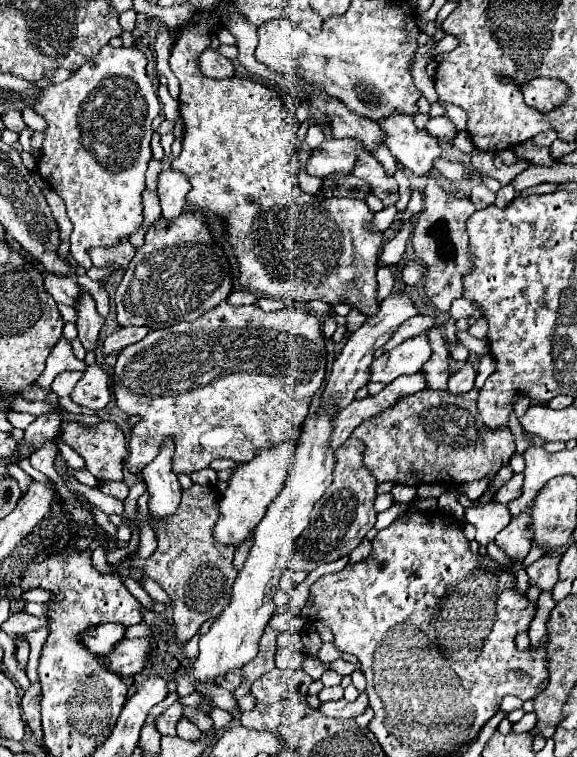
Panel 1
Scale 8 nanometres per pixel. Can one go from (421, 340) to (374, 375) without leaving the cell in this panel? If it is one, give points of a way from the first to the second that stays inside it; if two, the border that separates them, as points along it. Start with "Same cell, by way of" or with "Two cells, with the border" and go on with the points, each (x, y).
Same cell, by way of (410, 363), (379, 375)

